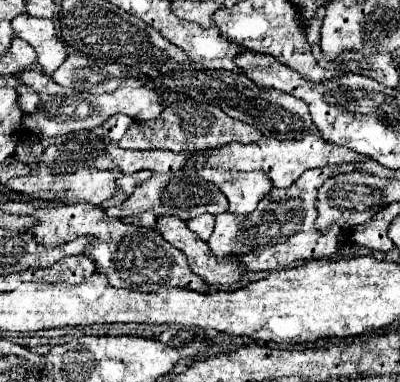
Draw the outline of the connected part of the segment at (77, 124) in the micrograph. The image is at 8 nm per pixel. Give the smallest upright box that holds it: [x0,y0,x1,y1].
[18,69,164,137]

